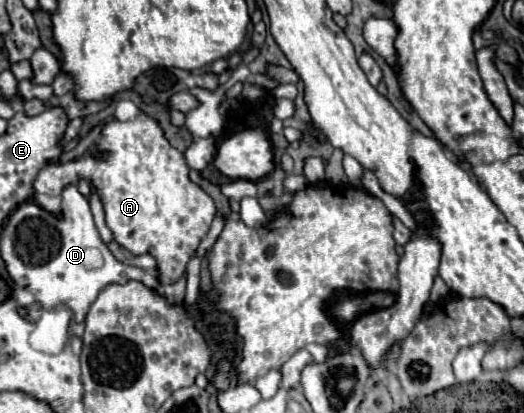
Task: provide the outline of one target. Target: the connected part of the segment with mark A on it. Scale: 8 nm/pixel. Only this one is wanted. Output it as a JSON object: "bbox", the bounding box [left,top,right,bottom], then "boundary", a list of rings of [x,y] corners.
{"bbox":[33,112,215,283],"boundary":[[[143,112],[129,122],[111,120],[95,146],[105,152],[103,160],[95,160],[87,152],[75,162],[49,164],[37,174],[33,190],[37,194],[59,196],[67,182],[77,182],[79,178],[93,180],[103,198],[107,226],[117,244],[133,256],[151,254],[157,260],[160,283],[174,283],[183,276],[189,258],[215,218],[211,196],[189,180],[183,154],[165,140],[159,124]]]}

